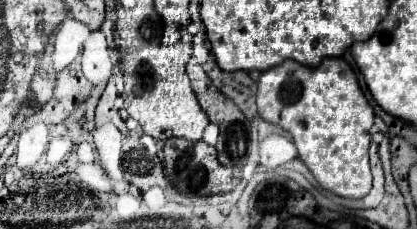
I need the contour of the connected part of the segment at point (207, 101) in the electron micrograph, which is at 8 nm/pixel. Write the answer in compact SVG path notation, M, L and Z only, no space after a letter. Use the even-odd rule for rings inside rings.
M189 64L187 66L187 76L189 76L193 92L195 92L197 100L199 100L199 106L205 110L205 114L209 116L209 120L219 126L219 140L217 140L217 158L219 158L219 162L223 166L235 166L245 156L245 152L247 152L247 140L249 140L251 124L243 116L243 112L235 106L235 102L231 102L225 94L221 94L213 86L213 82L207 78L207 74L203 72L201 66Z

